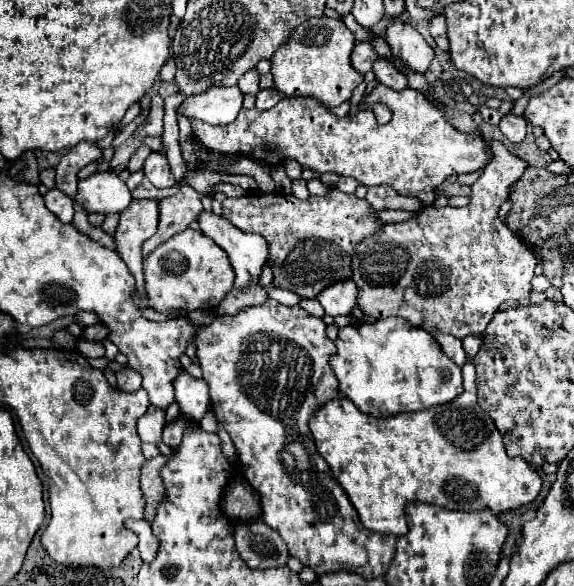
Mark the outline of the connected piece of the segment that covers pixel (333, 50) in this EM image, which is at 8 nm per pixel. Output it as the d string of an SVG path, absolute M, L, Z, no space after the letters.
M319 17L295 27L287 47L279 47L271 57L275 89L285 97L311 97L325 109L339 107L351 99L353 89L363 81L363 75L353 71L349 63L353 45L355 37L341 19Z

